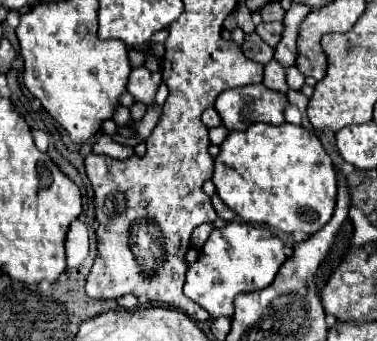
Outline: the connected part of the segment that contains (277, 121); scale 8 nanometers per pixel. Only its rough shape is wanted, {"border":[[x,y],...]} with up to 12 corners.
{"border":[[260,83],[224,91],[214,109],[228,131],[282,125],[286,95]]}

